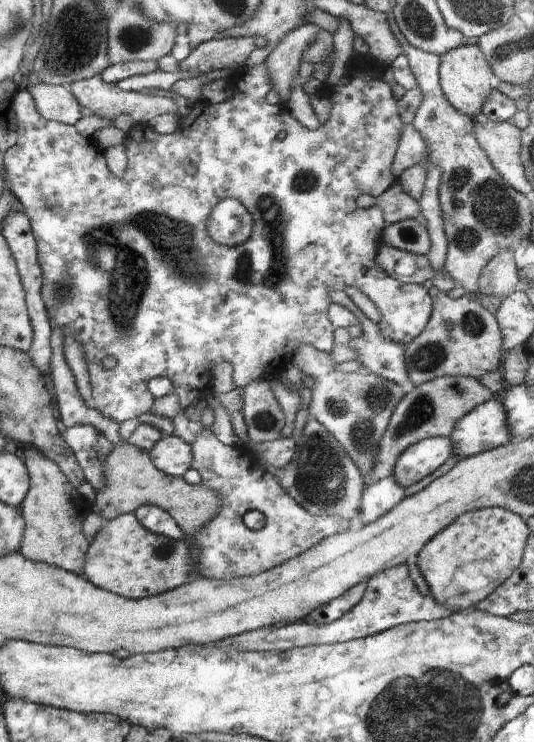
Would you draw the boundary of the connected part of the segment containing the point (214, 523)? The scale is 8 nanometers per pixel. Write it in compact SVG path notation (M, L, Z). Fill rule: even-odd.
M203 428L198 438L195 438L190 446L193 454L191 468L200 474L204 486L215 490L221 498L221 505L217 513L190 538L186 538L192 545L196 559L195 564L202 577L218 580L254 577L291 558L298 557L333 534L350 530L350 521L345 518L328 514L313 515L302 508L289 494L286 494L274 476L258 464L257 458L246 445L235 448L225 445L209 428ZM250 510L259 510L266 517L266 523L262 529L253 531L242 523L242 517Z

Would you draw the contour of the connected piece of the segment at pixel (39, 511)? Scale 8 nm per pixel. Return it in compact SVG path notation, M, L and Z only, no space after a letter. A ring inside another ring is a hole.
M26 448L24 462L31 475L31 490L18 508L26 523L19 551L33 561L42 561L84 576L91 540L83 533L83 522L93 512L95 502L80 495L60 467L42 451Z

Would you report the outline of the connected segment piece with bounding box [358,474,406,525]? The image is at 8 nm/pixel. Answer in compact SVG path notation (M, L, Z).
M394 474L365 487L358 514L362 524L376 522L391 511L406 497L404 489L398 484Z

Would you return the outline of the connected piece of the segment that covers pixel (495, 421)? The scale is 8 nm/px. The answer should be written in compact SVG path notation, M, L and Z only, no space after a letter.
M494 399L463 416L449 436L453 453L460 459L498 448L510 438L504 405Z

